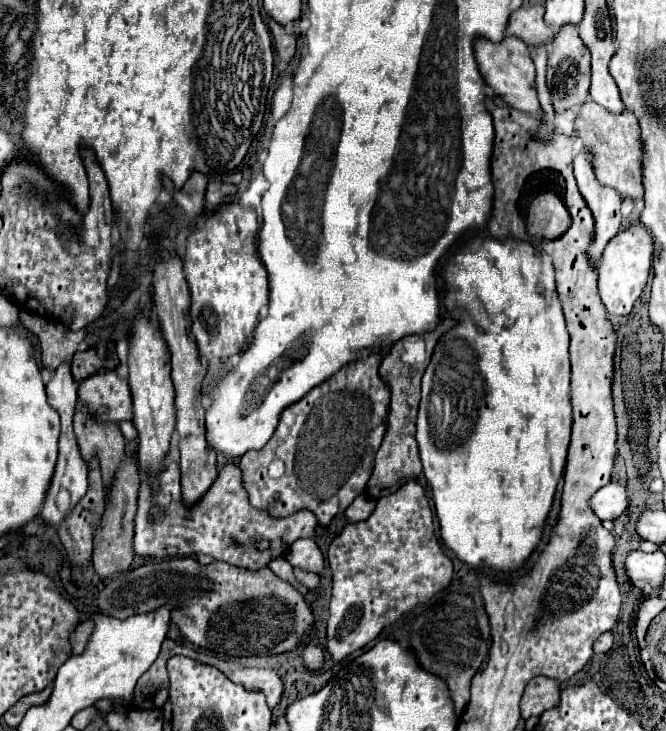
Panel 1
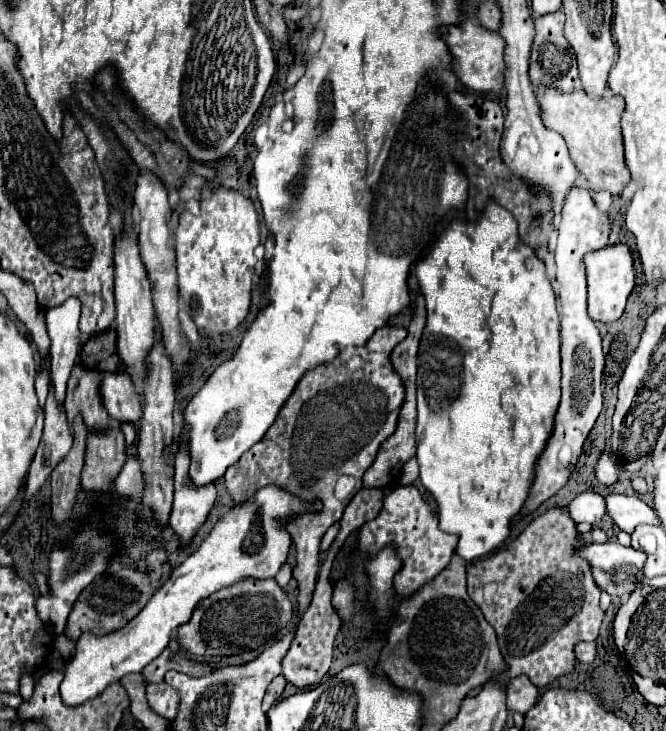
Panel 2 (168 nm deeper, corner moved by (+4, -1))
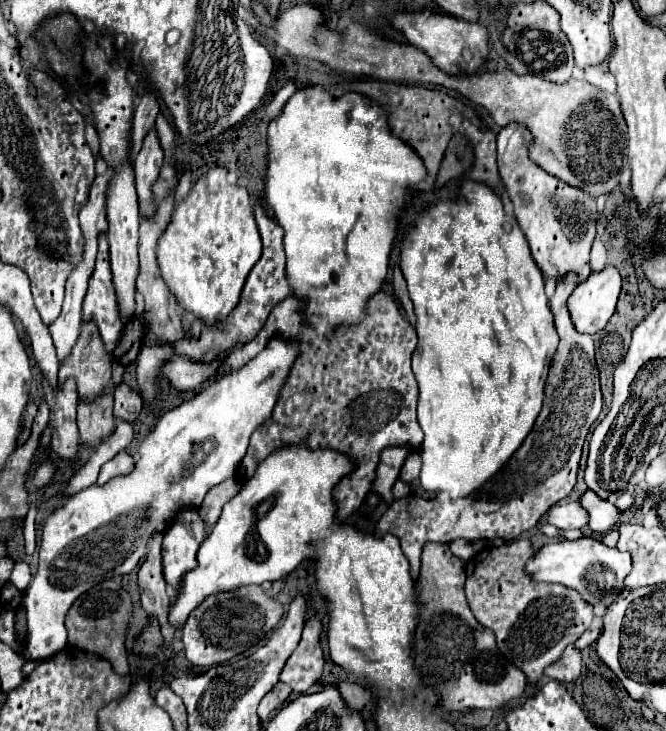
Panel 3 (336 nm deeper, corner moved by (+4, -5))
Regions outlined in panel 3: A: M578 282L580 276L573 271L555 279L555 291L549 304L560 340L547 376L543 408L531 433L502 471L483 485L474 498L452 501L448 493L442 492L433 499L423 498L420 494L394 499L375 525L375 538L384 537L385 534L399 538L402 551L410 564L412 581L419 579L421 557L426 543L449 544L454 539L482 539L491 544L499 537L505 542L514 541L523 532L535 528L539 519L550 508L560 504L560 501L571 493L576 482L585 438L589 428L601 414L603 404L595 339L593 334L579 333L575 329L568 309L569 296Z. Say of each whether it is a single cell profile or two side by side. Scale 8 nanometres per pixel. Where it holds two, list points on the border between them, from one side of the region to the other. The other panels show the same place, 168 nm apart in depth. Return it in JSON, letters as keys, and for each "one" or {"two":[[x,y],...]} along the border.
{"A":"one"}

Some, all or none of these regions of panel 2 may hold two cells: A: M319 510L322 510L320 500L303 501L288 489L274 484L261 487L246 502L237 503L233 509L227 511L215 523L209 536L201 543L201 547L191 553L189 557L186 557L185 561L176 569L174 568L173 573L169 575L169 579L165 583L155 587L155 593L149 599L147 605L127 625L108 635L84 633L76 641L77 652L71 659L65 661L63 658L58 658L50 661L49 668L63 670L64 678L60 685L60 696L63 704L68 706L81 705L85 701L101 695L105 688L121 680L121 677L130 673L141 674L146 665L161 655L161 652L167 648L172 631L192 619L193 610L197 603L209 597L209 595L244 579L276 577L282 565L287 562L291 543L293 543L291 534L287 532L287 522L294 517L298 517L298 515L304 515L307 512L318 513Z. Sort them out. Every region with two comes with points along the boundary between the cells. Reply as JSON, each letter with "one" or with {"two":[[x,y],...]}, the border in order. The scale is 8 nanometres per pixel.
{"A":"one"}

